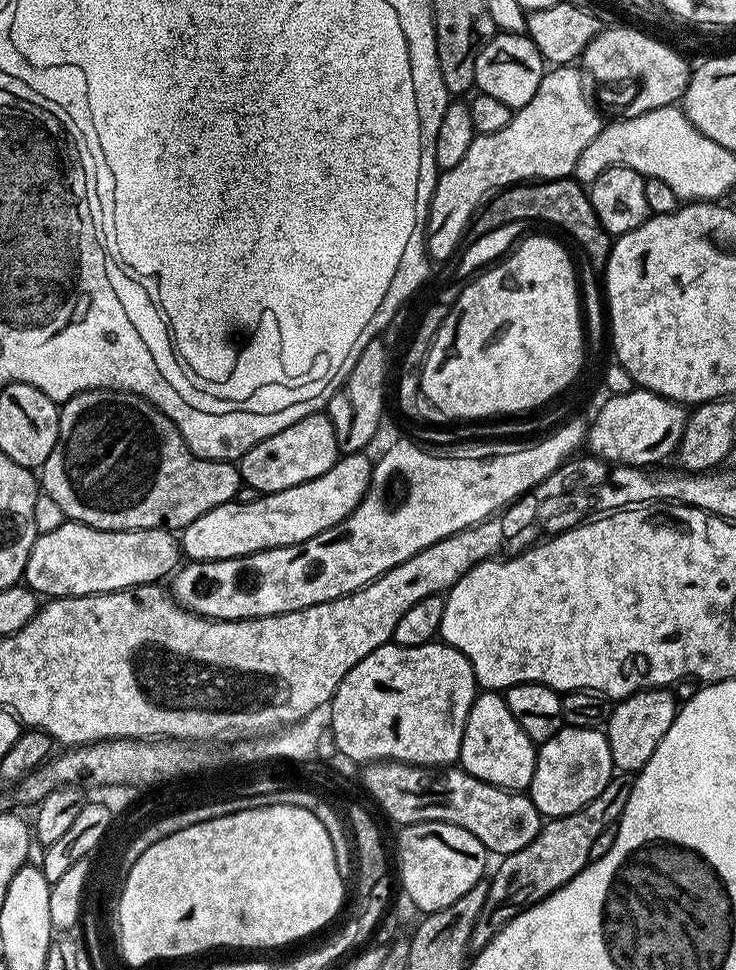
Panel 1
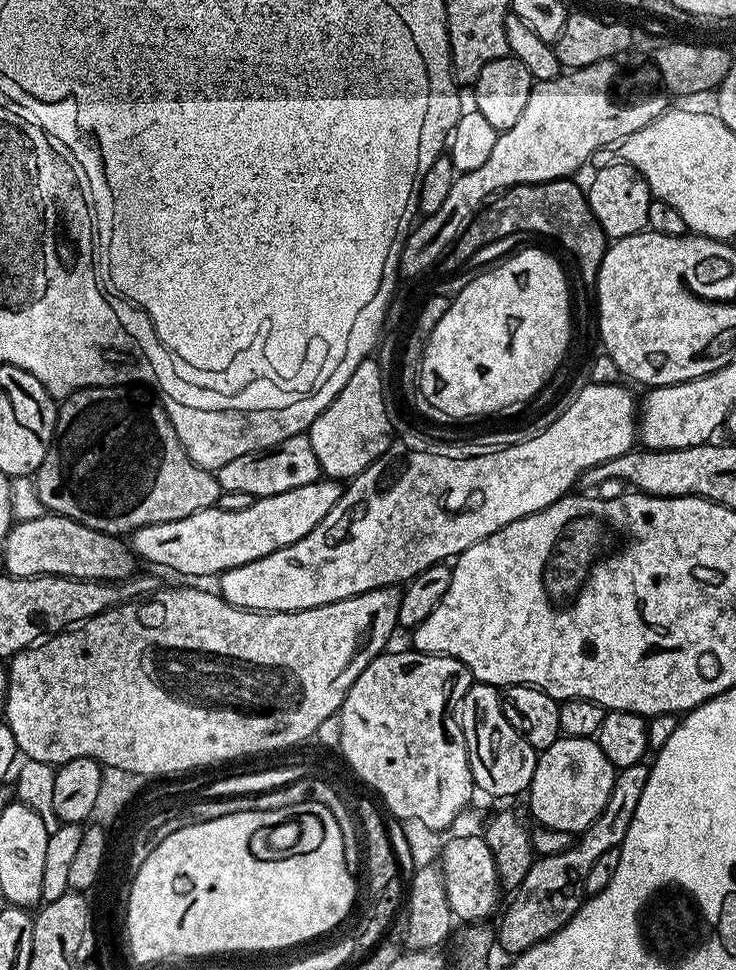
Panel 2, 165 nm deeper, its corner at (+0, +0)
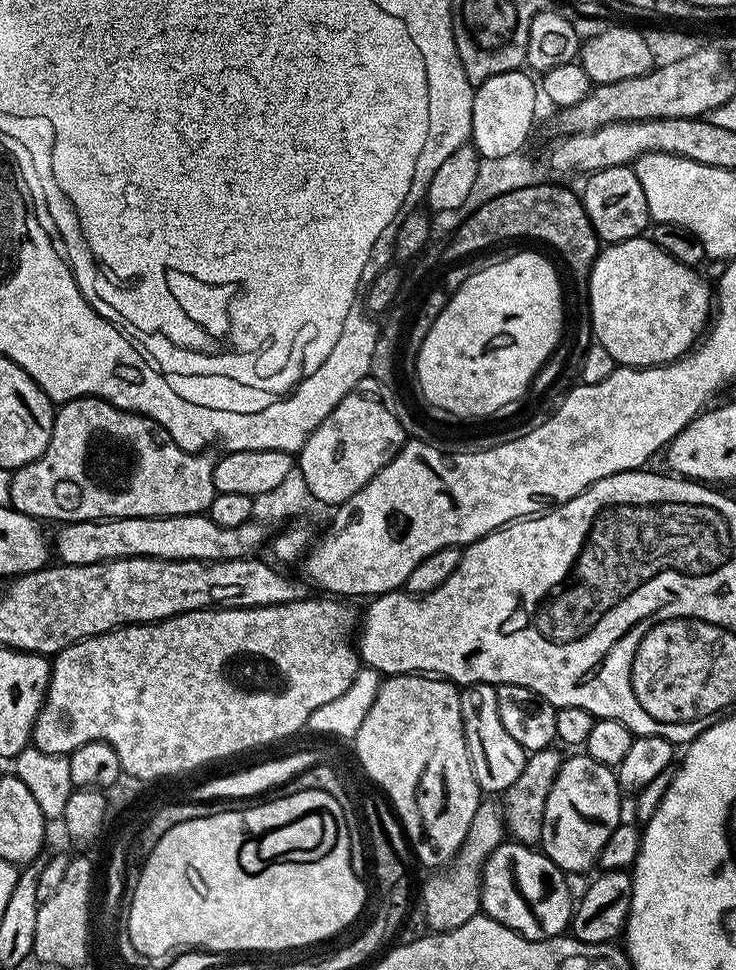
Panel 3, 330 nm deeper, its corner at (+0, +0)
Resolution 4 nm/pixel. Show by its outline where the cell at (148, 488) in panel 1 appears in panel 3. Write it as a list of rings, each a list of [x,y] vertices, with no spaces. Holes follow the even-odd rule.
[[[83,396],[55,409],[46,450],[34,462],[15,469],[10,482],[9,505],[35,520],[113,520],[139,516],[198,516],[214,502],[213,457],[182,450],[158,422],[137,412],[124,412],[109,400]]]

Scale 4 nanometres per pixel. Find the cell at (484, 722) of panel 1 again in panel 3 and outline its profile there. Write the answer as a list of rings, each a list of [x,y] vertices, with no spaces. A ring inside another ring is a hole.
[[[469,684],[461,687],[460,709],[466,746],[470,754],[474,778],[478,782],[481,793],[502,794],[507,788],[514,786],[518,774],[522,774],[526,753],[522,746],[518,746],[518,742],[514,742],[514,738],[510,738],[506,726],[502,726],[502,718],[498,718],[496,688],[490,684]]]

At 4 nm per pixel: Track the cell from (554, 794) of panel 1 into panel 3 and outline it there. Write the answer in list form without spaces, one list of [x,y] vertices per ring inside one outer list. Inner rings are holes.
[[[572,754],[569,760],[568,757],[561,759],[558,778],[554,778],[554,786],[550,786],[550,794],[546,798],[546,810],[542,818],[539,847],[544,855],[553,860],[565,874],[584,872],[588,867],[593,867],[597,863],[602,846],[606,846],[610,834],[622,822],[620,796],[622,789],[617,780],[617,773],[609,765],[594,762],[594,758],[590,758],[587,754]]]

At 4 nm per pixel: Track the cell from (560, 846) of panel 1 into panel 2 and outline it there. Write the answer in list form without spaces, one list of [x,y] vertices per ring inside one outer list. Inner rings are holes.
[[[641,762],[634,766],[626,766],[619,769],[616,774],[616,784],[612,787],[612,793],[608,799],[608,805],[603,814],[589,826],[589,828],[579,833],[578,839],[572,847],[564,852],[554,853],[552,856],[540,856],[530,866],[530,872],[526,878],[511,893],[512,901],[503,909],[504,917],[500,920],[500,932],[498,928],[498,944],[505,948],[511,954],[524,952],[530,946],[534,946],[539,940],[544,940],[548,936],[554,935],[570,918],[580,909],[580,905],[586,899],[586,889],[584,883],[598,858],[602,854],[619,849],[620,843],[626,838],[626,830],[630,830],[630,818],[634,818],[634,810],[638,810],[638,798],[642,798],[642,790],[646,787],[646,778],[648,777],[649,765]]]

